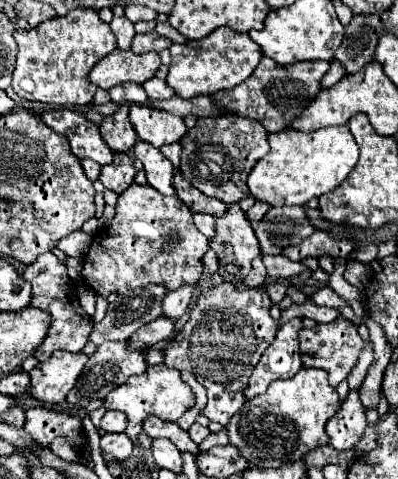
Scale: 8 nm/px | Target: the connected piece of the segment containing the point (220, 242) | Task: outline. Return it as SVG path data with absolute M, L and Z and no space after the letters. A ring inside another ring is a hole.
M239 204L229 206L227 212L217 218L217 236L211 240L211 248L219 256L217 274L231 284L243 282L251 270L253 258L261 254L261 248Z

